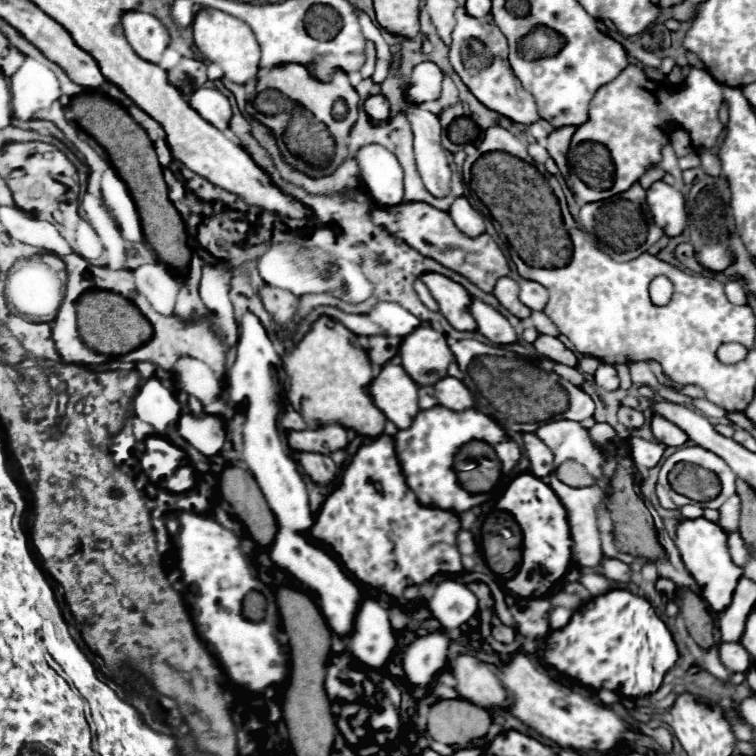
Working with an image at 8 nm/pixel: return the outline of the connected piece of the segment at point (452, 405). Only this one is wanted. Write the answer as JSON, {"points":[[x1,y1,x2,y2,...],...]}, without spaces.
{"points":[[444,377,434,385,436,399,440,405,452,409,452,411,466,411,475,406,475,401,469,389,464,387,462,381,454,377]]}

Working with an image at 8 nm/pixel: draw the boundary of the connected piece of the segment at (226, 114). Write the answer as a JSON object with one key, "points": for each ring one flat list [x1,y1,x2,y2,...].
{"points":[[200,87,200,89,192,91,192,95,188,99,188,105,200,117,204,117,208,123,218,127,220,131,228,131,228,123,230,123,230,115,232,115,230,113,230,103,218,89]]}

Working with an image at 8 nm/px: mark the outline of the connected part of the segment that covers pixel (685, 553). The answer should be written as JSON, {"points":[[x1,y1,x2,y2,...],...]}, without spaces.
{"points":[[704,517,682,521,676,531,676,547,680,549,682,561,690,571,690,575,696,579,708,609,714,613,720,613,724,611,724,607,728,607,728,603,732,601,732,591,736,589,738,579,742,577,742,567,734,565,734,561,730,559,726,541,728,541,728,535,716,523]]}

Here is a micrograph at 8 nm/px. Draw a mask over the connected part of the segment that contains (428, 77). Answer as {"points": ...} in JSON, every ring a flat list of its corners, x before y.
{"points":[[424,61,414,67,408,91,404,91,404,99,412,99,412,103,426,103,436,101,440,97,440,83,442,83,442,71,432,61]]}

